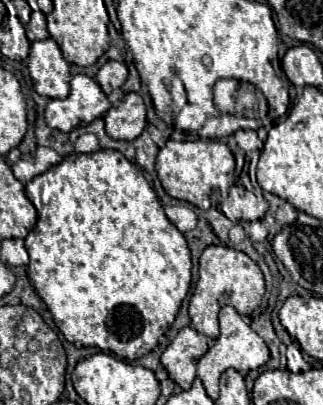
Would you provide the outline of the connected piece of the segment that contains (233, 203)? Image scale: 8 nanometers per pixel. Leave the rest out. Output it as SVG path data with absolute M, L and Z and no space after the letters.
M232 186L230 196L220 204L220 210L232 222L252 222L264 218L268 202L254 192L248 192L244 186Z

